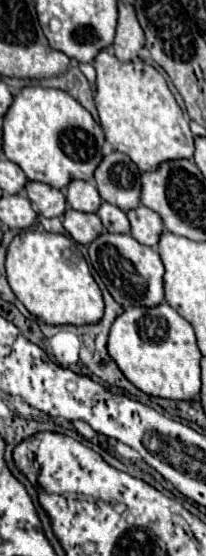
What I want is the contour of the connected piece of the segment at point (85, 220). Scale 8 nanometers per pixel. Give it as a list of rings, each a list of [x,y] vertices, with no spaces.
[[[68,210],[64,214],[64,228],[70,232],[70,236],[78,242],[78,244],[90,244],[92,240],[96,240],[102,234],[102,222],[96,214],[86,214],[86,212],[76,212],[76,210]]]

